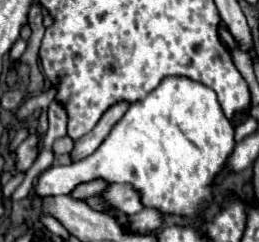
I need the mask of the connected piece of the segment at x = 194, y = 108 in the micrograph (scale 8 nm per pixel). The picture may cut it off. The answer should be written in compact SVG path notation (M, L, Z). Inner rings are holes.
M165 77L159 87L153 89L145 99L131 103L127 113L113 125L111 133L105 137L105 141L97 147L93 155L71 165L45 169L39 175L35 193L39 197L67 195L71 193L71 187L101 177L109 183L131 183L141 193L141 201L145 207L155 207L165 215L195 217L211 201L213 181L223 169L223 163L229 159L233 147L233 127L231 121L225 117L215 91L187 77Z

